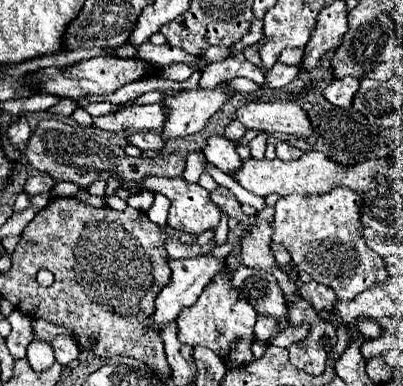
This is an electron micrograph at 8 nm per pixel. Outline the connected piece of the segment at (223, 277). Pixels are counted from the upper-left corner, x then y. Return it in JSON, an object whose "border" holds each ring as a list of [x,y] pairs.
{"border":[[[224,271],[218,277],[214,277],[214,283],[210,283],[202,291],[202,295],[192,307],[186,307],[182,311],[176,323],[182,343],[186,343],[188,347],[204,345],[220,357],[222,351],[230,351],[230,355],[226,355],[226,363],[240,363],[240,367],[246,367],[248,363],[254,361],[252,343],[256,341],[254,337],[256,313],[246,301],[238,301],[238,293],[230,285],[230,271]]]}

